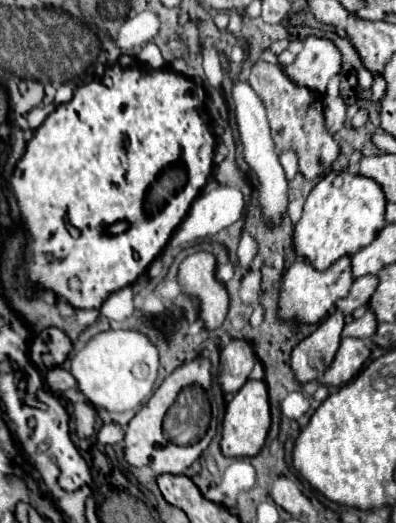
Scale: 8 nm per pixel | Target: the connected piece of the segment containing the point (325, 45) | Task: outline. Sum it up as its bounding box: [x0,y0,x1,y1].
[281,38,341,94]

